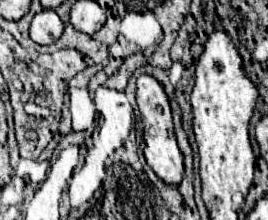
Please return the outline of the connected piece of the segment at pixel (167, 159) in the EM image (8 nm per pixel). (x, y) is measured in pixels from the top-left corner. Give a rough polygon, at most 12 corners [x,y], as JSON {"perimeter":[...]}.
{"perimeter":[[136,80],[144,156],[166,182],[180,184],[184,156],[160,82]]}

